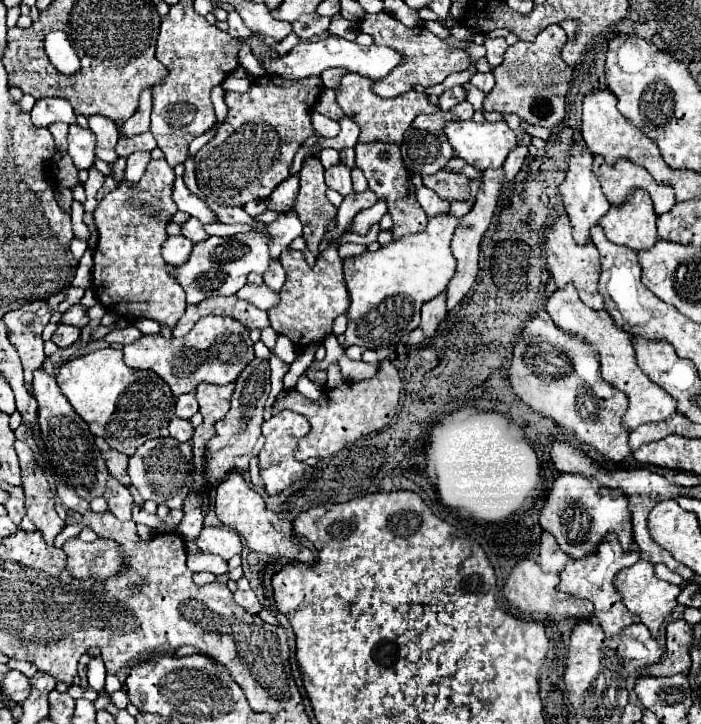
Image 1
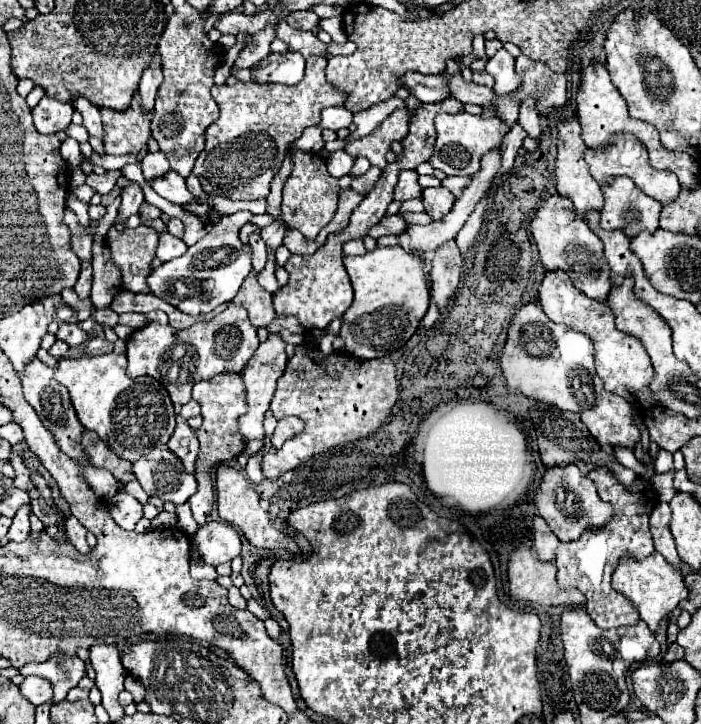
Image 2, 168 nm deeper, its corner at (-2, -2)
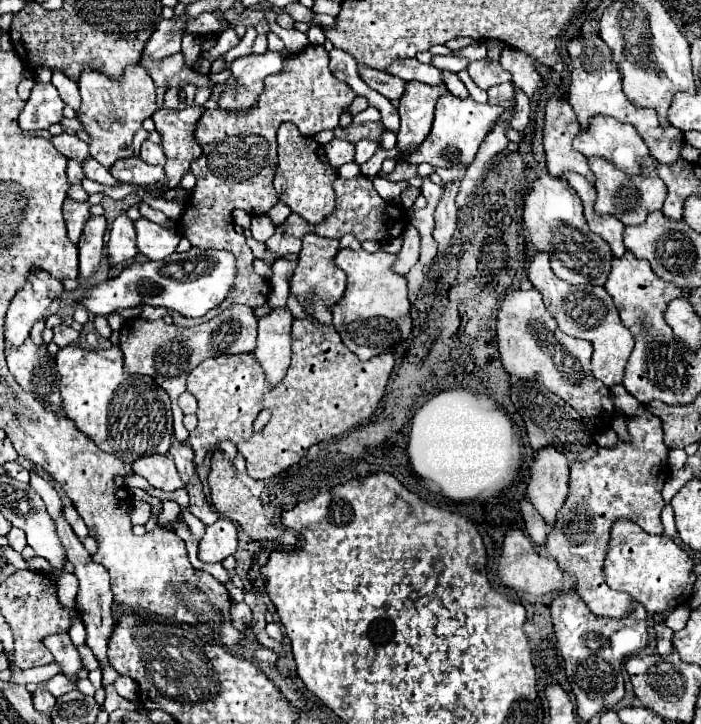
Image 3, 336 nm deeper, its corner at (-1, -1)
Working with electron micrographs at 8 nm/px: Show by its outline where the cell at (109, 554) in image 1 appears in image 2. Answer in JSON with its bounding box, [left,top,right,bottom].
[66,516,90,554]

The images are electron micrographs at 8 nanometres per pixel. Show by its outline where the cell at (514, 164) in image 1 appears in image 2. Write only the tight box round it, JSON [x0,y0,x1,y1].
[518,102,542,138]

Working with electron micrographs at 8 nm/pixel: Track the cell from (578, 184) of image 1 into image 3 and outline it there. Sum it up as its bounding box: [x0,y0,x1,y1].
[543,99,593,183]

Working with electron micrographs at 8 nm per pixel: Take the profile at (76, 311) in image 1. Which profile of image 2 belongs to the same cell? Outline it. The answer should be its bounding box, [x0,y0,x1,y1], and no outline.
[56,322,90,346]

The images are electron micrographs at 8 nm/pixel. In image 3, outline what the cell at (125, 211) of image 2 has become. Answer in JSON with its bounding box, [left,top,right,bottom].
[107,213,137,265]

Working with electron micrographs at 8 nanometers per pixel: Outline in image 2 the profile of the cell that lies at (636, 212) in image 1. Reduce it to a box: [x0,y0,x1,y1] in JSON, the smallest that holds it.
[600,178,662,240]

